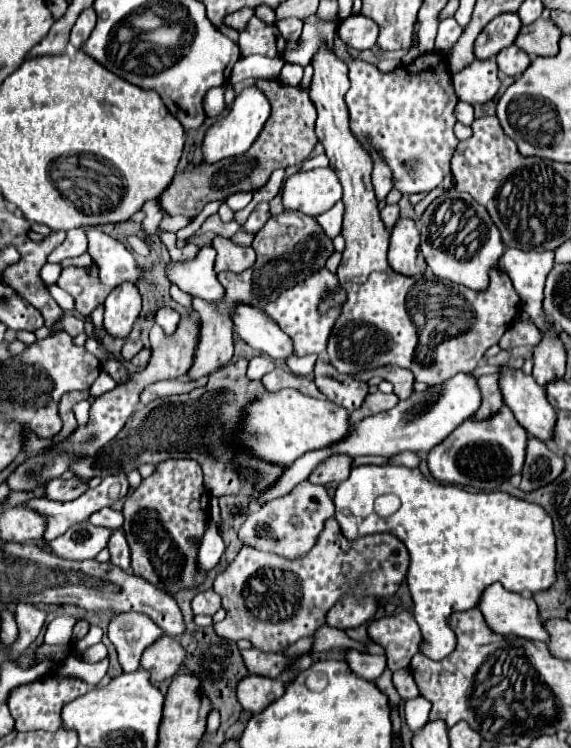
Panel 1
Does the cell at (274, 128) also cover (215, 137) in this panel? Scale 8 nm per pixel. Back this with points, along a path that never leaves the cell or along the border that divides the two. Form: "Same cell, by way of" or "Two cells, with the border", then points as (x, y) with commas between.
Two cells, with the border (243, 153), (246, 153), (249, 147), (257, 140), (257, 137), (260, 136), (265, 123), (269, 120), (272, 109)

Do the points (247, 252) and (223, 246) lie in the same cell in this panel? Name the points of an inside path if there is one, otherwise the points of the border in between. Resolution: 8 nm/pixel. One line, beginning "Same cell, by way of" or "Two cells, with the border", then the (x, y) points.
Same cell, by way of (249, 253), (246, 262)

